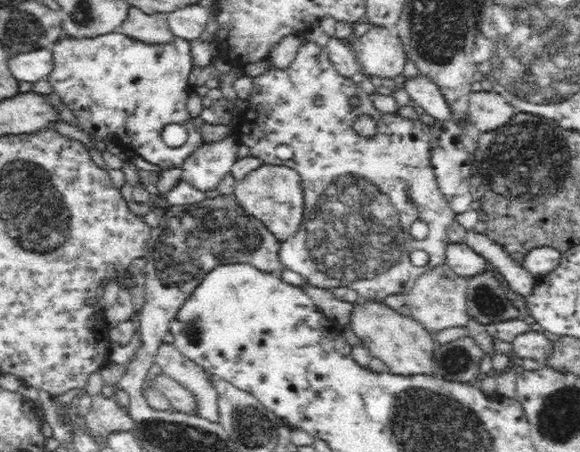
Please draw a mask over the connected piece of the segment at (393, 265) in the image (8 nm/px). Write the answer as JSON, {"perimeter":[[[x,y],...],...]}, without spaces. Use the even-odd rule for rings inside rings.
{"perimeter":[[[312,42],[305,43],[296,54],[294,62],[287,69],[274,67],[270,62],[270,55],[263,59],[266,62],[264,72],[252,79],[253,87],[247,96],[248,106],[239,115],[239,121],[234,127],[232,135],[238,146],[248,148],[250,158],[255,158],[260,165],[280,165],[286,166],[298,172],[301,176],[303,185],[304,212],[300,223],[300,228],[296,234],[293,234],[288,240],[280,244],[278,248],[279,263],[282,267],[292,270],[298,276],[314,288],[335,289],[338,287],[350,287],[355,290],[360,298],[372,298],[376,300],[384,299],[391,294],[406,294],[412,287],[413,282],[420,276],[424,275],[430,269],[446,264],[446,252],[451,244],[449,237],[450,225],[456,221],[455,212],[449,208],[449,202],[446,200],[444,193],[441,191],[436,173],[434,172],[431,159],[433,156],[433,128],[422,122],[410,122],[403,120],[398,114],[381,113],[374,107],[371,95],[364,91],[358,83],[352,79],[339,75],[332,66],[326,48],[321,48],[318,44]],[[359,114],[370,114],[379,121],[379,134],[374,138],[366,139],[358,136],[352,130],[354,118]],[[288,146],[292,150],[292,158],[282,160],[278,156],[278,148]]]}

